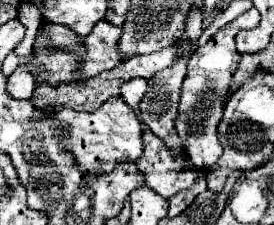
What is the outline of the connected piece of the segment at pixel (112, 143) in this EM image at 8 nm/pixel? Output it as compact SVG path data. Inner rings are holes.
M122 96L110 98L94 112L76 112L76 110L62 108L56 112L42 110L40 114L50 114L56 120L68 122L68 130L64 132L62 144L68 150L72 150L72 154L76 156L76 164L88 172L98 172L98 170L110 172L118 164L136 162L136 158L140 158L140 152L144 148L140 122L138 122L134 110L124 102Z

